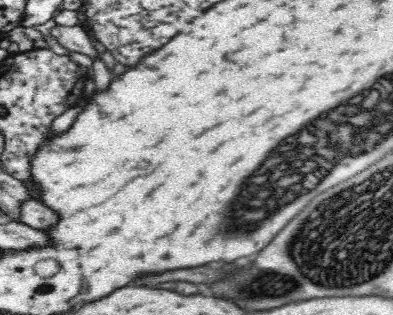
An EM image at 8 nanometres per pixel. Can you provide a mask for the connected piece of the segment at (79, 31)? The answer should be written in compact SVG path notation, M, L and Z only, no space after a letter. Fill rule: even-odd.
M78 12L78 24L76 26L56 26L52 28L52 38L66 50L70 52L80 52L90 56L92 60L98 58L98 50L92 44L92 36L88 36L86 32L86 12Z

